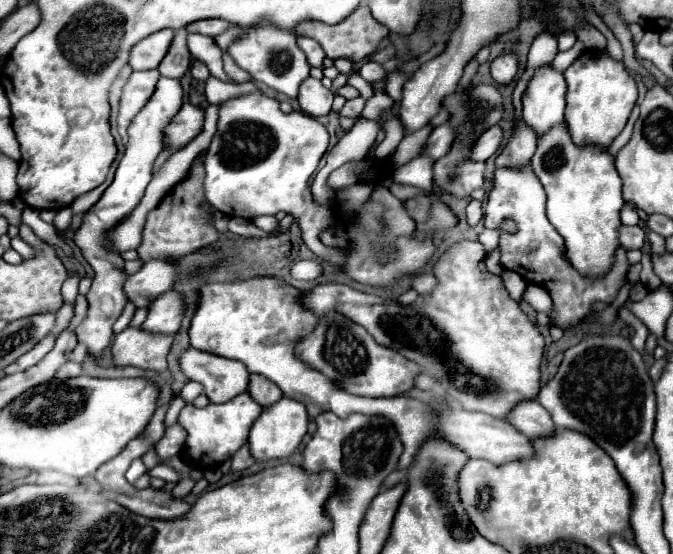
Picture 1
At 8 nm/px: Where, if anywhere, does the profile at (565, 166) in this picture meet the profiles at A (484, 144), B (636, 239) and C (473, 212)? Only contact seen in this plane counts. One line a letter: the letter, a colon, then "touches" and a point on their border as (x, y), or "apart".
A: apart
B: touches (618, 236)
C: apart

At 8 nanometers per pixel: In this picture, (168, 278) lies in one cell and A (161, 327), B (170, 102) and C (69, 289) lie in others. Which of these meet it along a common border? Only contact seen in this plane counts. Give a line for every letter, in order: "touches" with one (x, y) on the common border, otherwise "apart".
A: touches (158, 295)
B: touches (123, 290)
C: apart

